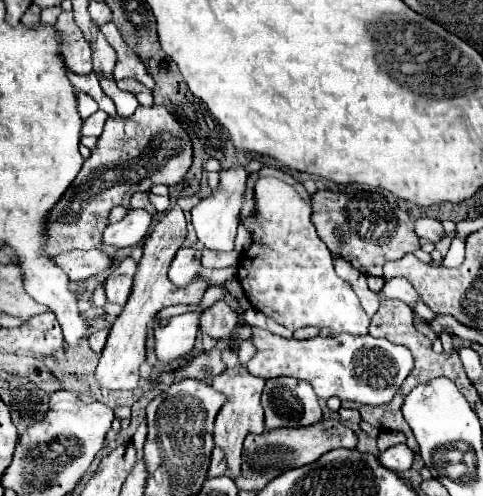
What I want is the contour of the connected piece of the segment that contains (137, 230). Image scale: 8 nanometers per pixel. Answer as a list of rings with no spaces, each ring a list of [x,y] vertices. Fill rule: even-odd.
[[[129,210],[129,214],[117,222],[109,224],[103,232],[103,244],[115,248],[133,248],[147,234],[151,216],[145,210]]]

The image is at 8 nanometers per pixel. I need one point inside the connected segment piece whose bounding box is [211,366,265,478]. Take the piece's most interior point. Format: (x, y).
(242, 413)

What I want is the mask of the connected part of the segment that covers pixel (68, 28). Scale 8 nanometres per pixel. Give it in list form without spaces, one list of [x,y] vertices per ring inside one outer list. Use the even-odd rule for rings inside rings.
[[[61,12],[57,18],[57,40],[61,42],[61,52],[67,66],[75,74],[87,75],[92,72],[92,51],[89,42],[77,28],[71,12]]]

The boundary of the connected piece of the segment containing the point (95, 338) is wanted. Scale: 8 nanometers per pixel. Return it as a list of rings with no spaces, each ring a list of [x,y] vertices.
[[[107,328],[97,330],[97,332],[93,332],[93,334],[89,336],[89,346],[93,348],[93,352],[97,352],[97,354],[99,354],[99,352],[103,350],[107,336],[109,336],[109,330],[107,330]]]

